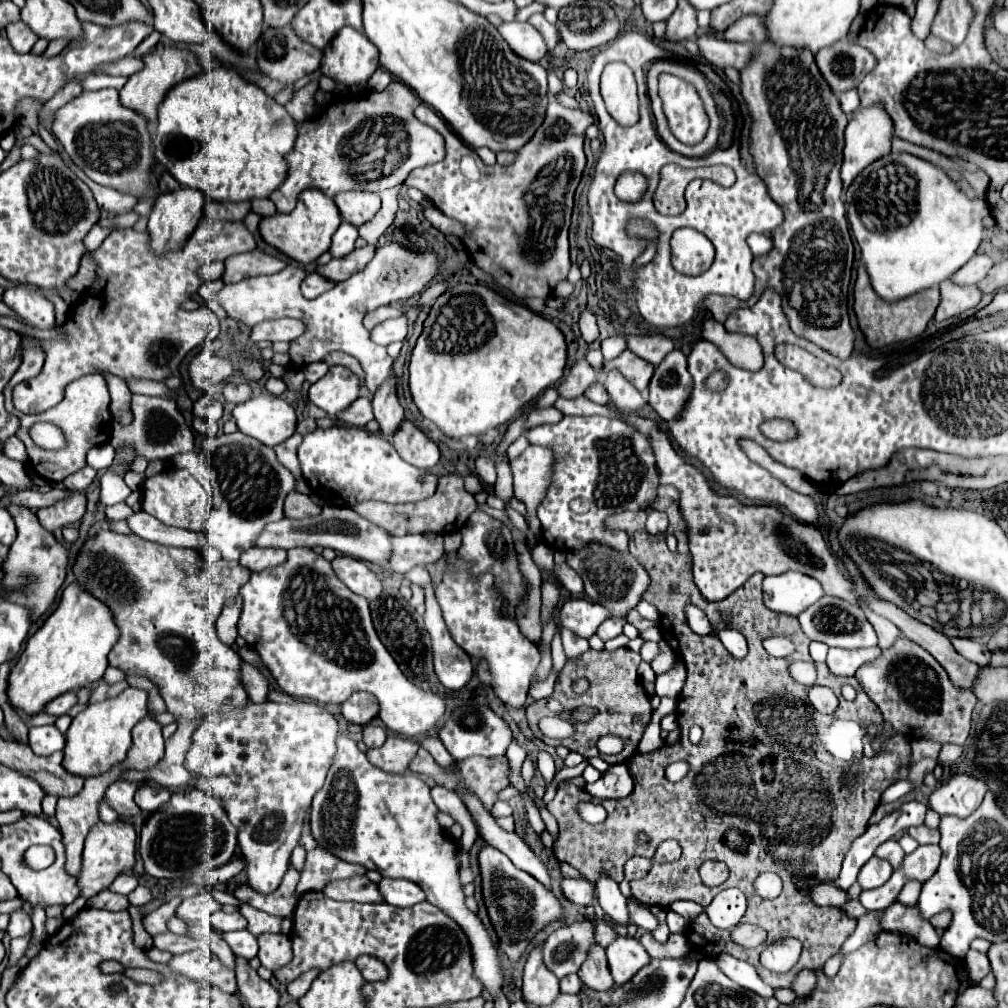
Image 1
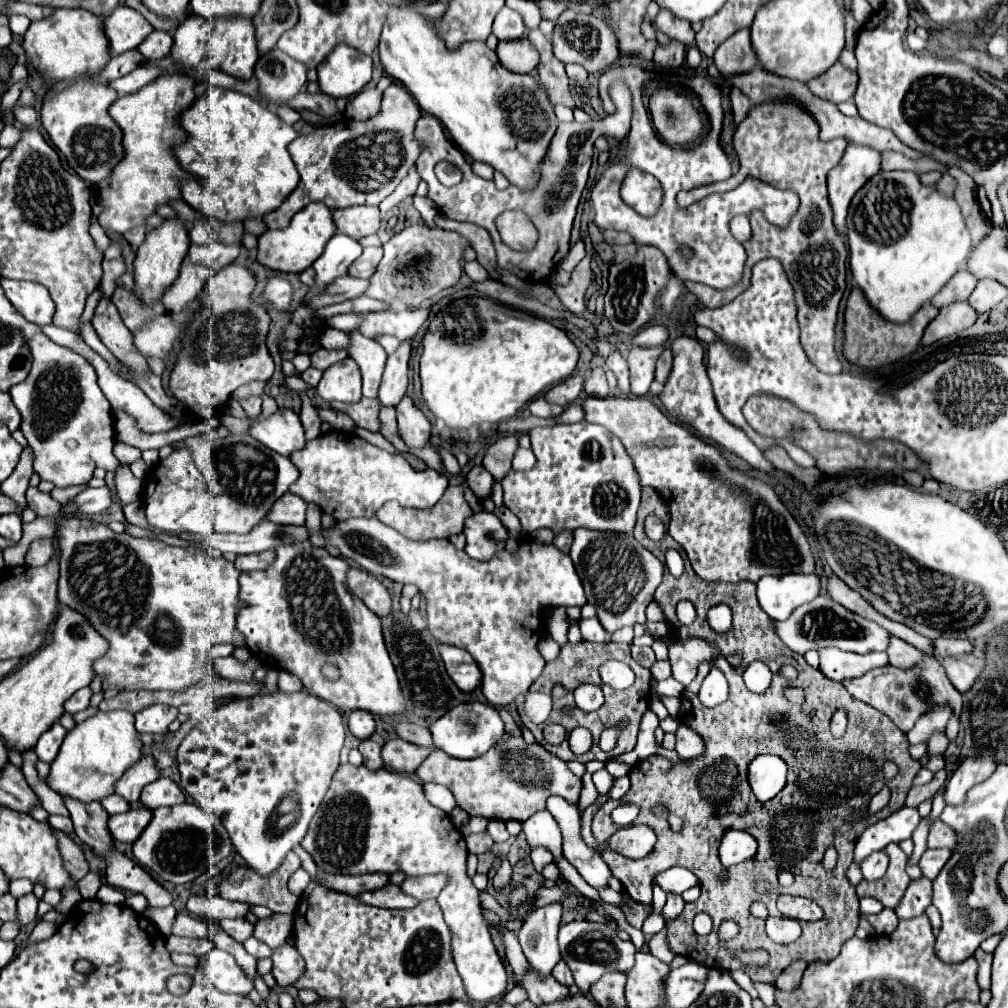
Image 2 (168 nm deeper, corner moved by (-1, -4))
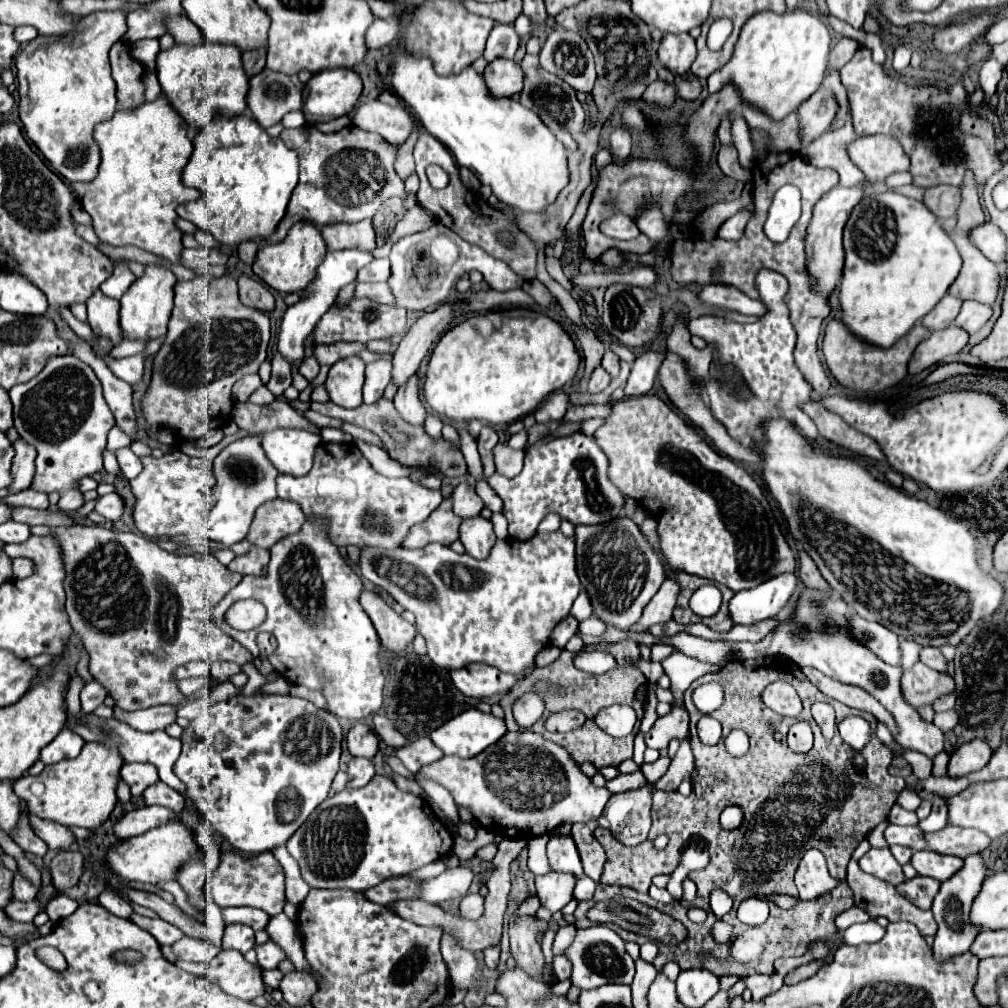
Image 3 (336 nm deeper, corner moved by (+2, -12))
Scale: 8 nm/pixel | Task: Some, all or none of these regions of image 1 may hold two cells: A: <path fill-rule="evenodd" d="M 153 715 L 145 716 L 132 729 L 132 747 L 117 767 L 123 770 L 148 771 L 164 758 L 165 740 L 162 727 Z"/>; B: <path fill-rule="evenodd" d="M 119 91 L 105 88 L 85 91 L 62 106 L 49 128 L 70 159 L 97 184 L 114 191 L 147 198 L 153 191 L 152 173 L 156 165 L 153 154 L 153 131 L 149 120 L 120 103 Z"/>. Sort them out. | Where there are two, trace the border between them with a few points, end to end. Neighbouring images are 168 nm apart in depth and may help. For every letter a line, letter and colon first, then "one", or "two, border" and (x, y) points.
A: one
B: one

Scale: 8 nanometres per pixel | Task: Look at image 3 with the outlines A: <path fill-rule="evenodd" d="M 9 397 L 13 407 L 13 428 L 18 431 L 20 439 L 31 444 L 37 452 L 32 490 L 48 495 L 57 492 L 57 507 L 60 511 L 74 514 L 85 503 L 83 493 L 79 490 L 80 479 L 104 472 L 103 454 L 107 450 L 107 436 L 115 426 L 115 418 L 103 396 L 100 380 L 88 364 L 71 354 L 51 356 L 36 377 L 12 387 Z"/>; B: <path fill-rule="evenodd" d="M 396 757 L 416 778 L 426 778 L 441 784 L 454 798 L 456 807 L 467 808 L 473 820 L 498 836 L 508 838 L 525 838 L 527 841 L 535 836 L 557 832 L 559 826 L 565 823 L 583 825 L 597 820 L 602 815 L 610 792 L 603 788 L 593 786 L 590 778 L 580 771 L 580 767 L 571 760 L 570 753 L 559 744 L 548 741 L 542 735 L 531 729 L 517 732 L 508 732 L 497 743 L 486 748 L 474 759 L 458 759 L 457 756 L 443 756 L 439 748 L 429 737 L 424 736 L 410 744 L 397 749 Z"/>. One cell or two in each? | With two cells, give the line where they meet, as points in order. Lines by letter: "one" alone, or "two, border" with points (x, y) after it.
A: one
B: two, border (443, 757), (426, 764), (416, 775)

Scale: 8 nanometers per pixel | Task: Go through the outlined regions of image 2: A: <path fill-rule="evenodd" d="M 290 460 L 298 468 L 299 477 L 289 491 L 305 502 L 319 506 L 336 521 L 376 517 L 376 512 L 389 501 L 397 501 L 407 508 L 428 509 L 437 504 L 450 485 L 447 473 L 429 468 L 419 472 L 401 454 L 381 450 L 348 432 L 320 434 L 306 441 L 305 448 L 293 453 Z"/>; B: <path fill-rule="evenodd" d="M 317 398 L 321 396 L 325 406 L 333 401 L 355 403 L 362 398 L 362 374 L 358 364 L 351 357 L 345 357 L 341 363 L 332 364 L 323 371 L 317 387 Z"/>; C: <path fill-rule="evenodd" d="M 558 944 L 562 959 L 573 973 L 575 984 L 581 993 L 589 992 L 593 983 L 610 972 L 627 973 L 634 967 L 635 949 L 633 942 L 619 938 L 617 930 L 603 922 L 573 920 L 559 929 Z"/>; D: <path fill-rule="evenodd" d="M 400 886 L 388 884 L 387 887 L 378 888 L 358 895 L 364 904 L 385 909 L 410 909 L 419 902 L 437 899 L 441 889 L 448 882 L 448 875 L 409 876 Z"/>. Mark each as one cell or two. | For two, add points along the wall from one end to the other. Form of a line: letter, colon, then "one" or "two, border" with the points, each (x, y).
A: one
B: one
C: one
D: two, border (400, 886), (403, 891), (412, 895), (418, 902)

